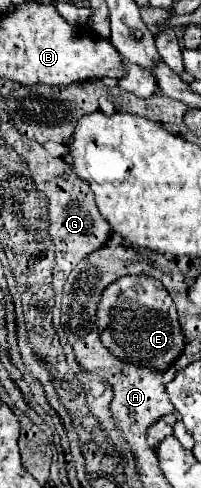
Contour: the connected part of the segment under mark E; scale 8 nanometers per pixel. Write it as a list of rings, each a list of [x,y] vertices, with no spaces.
[[[130,274],[112,282],[112,286],[102,294],[96,322],[104,346],[120,360],[128,360],[132,364],[166,368],[184,350],[176,306],[166,288],[146,274]]]

